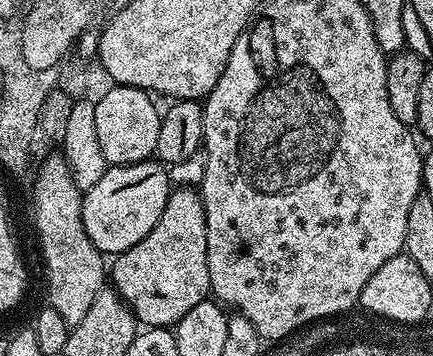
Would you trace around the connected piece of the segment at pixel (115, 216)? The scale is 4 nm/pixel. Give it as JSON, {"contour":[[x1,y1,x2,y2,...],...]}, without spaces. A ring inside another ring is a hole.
{"contour":[[150,158,138,164,114,164,106,167,103,178,99,178,95,186,84,189,81,197,81,217,87,230,87,238,91,238,93,245,103,254,120,254,131,250,131,246,135,246,135,242,143,242,143,238,151,234,155,222,159,222,159,214,163,214,167,206,170,191,168,167,156,159]]}

